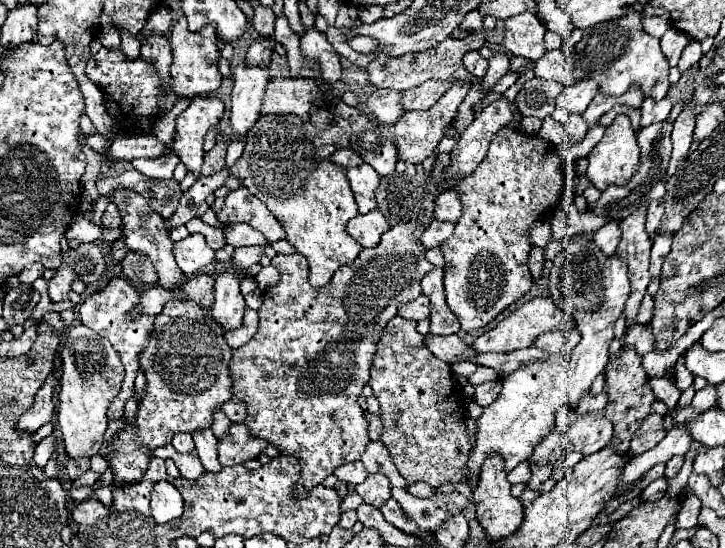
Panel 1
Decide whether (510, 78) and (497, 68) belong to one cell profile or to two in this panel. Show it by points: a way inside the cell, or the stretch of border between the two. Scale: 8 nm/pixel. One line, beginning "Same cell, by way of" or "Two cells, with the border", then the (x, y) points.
Two cells, with the border (490, 92), (490, 89), (492, 89), (493, 86), (509, 72)

